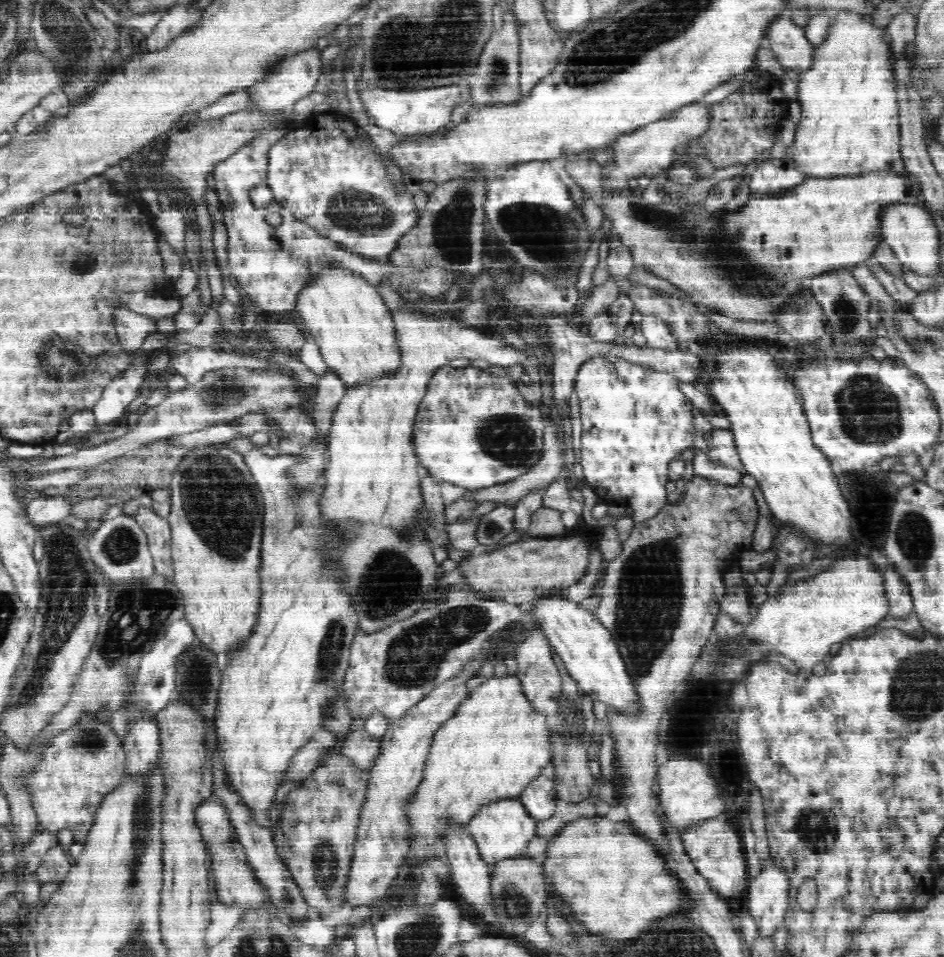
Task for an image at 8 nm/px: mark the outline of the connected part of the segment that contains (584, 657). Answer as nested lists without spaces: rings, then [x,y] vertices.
[[[548,596],[535,602],[530,620],[534,616],[544,627],[551,647],[555,647],[568,674],[577,682],[583,694],[590,696],[592,700],[604,702],[610,713],[632,717],[641,715],[643,704],[637,682],[630,676],[619,643],[615,642],[610,630],[591,611],[567,598]]]

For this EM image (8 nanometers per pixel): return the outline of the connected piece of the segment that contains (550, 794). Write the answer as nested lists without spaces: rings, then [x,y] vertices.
[[[538,774],[520,795],[518,800],[530,817],[541,821],[554,816],[557,802],[554,781],[544,774]]]

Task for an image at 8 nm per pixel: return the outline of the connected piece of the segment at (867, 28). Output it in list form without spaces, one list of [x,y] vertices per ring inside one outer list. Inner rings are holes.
[[[839,11],[837,21],[833,24],[832,32],[828,40],[821,45],[818,45],[816,56],[814,56],[814,64],[812,69],[801,74],[799,86],[797,88],[798,99],[801,109],[801,116],[796,123],[794,142],[785,150],[785,155],[791,161],[792,166],[797,172],[800,172],[806,179],[816,178],[817,180],[830,180],[830,178],[850,178],[858,177],[873,171],[892,170],[898,174],[906,174],[903,160],[901,159],[901,134],[899,125],[899,109],[897,104],[897,91],[895,85],[895,76],[889,64],[889,54],[887,54],[887,44],[883,42],[886,35],[885,30],[875,27],[869,17],[864,17],[860,14],[851,12]]]

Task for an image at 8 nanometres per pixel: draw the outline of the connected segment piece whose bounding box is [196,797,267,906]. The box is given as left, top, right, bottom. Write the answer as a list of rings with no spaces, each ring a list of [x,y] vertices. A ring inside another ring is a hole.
[[[215,797],[207,799],[196,809],[196,822],[209,845],[213,862],[211,870],[213,870],[215,890],[217,890],[217,898],[221,905],[256,906],[256,904],[267,904],[265,902],[266,893],[256,882],[254,873],[246,863],[240,844],[232,841],[234,831],[230,829],[231,823],[227,809]]]

